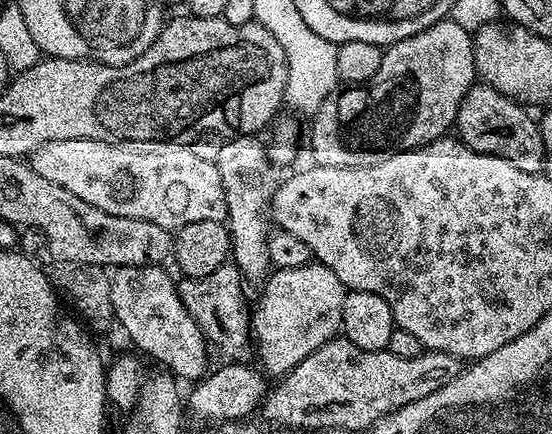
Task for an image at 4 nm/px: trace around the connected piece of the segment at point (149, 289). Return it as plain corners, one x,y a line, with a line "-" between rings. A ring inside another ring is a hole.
125,266
114,269
113,275
110,277
114,319
117,321
118,327
123,327
124,334
140,348
138,351
144,357
146,357
145,355
152,356
159,363
156,365
162,366
180,381
198,382
209,371
209,365
207,365
209,341
197,326
197,322
193,322
189,310
185,310
179,297
176,281
174,279
171,281
171,276
166,272
167,270
163,266

